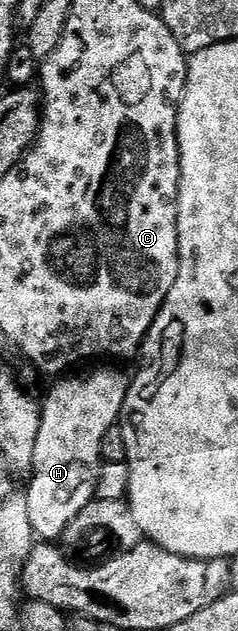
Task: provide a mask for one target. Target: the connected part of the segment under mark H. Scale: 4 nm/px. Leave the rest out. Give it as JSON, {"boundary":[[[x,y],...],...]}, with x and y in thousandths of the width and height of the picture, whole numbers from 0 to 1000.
{"boundary":[[[399,583],[336,596],[298,594],[315,593],[269,594],[252,609],[218,612],[197,635],[176,635],[172,681],[155,681],[155,707],[139,707],[139,739],[109,762],[118,767],[105,784],[130,840],[181,859],[244,857],[273,834],[324,818],[328,810],[403,791],[399,778],[424,740],[424,694],[441,694],[441,681],[458,681],[458,675],[504,670],[542,613],[542,596],[483,583]]]}

